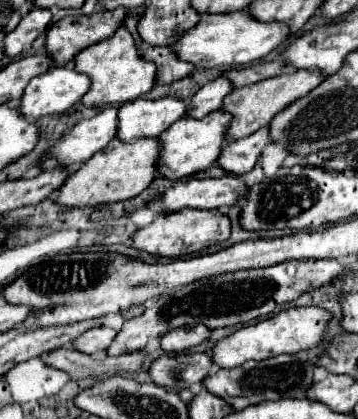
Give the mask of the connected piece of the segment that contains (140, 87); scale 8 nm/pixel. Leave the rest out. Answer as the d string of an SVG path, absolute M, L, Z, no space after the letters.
M119 27L113 33L113 37L81 51L75 57L75 69L89 75L93 81L91 89L81 99L85 107L105 107L105 105L117 105L117 103L123 105L127 101L135 101L141 95L147 95L155 87L155 71L157 71L153 63L149 63L147 59L141 59L135 39L125 27Z

